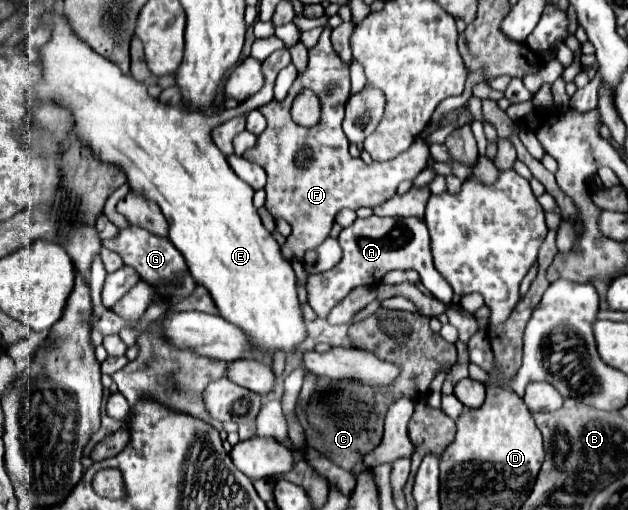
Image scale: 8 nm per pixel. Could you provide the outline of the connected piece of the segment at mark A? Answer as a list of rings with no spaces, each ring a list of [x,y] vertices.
[[[368,216],[368,218],[356,218],[352,226],[344,228],[338,236],[340,246],[344,250],[344,256],[340,264],[328,272],[314,274],[306,282],[308,292],[308,304],[316,312],[318,318],[326,318],[328,312],[346,298],[354,288],[358,286],[380,286],[382,278],[390,270],[416,270],[420,274],[422,284],[440,300],[448,302],[452,298],[452,286],[440,276],[440,272],[434,268],[432,262],[432,250],[430,250],[430,234],[422,220],[416,218],[382,218],[382,216]]]

